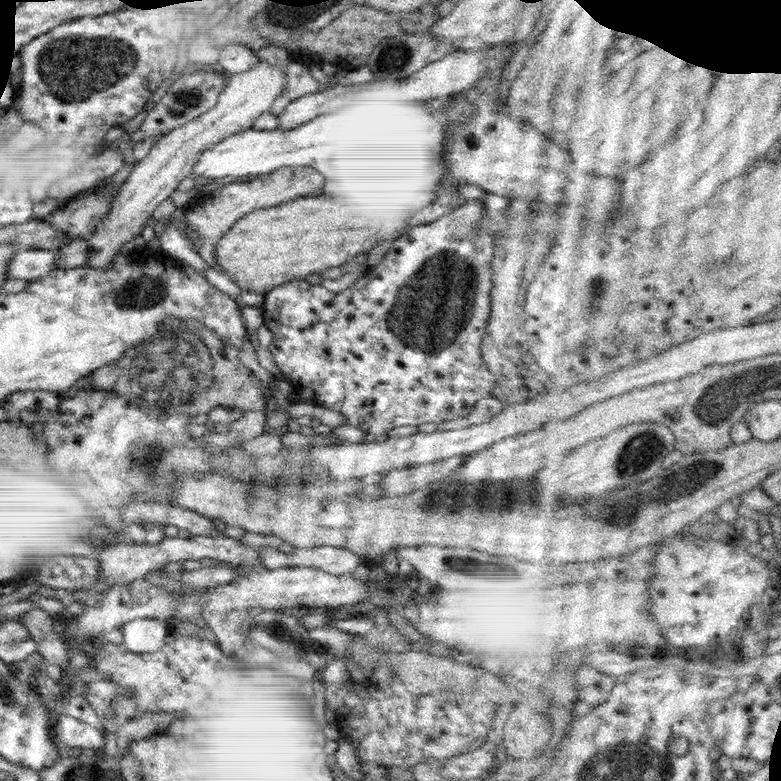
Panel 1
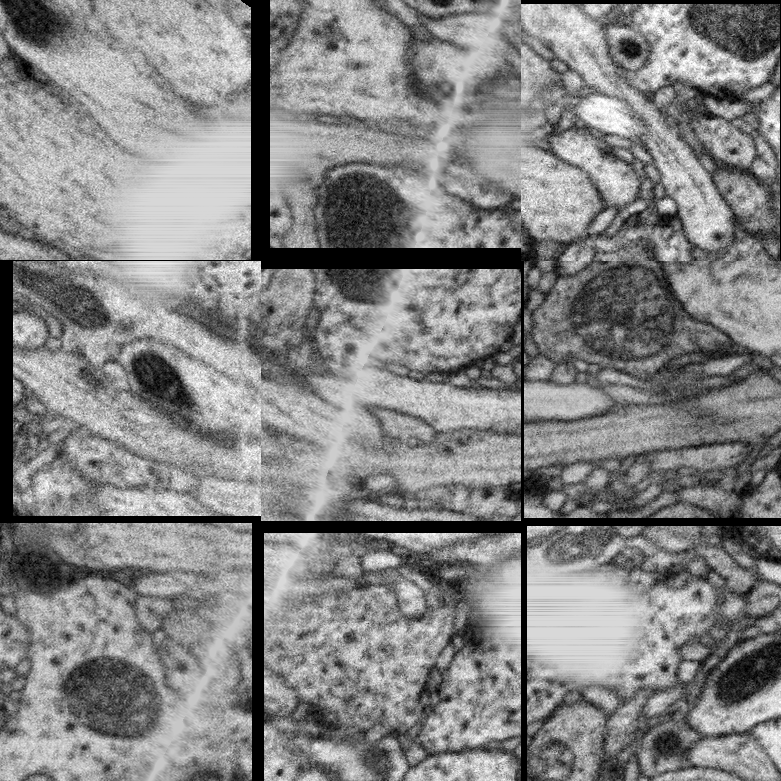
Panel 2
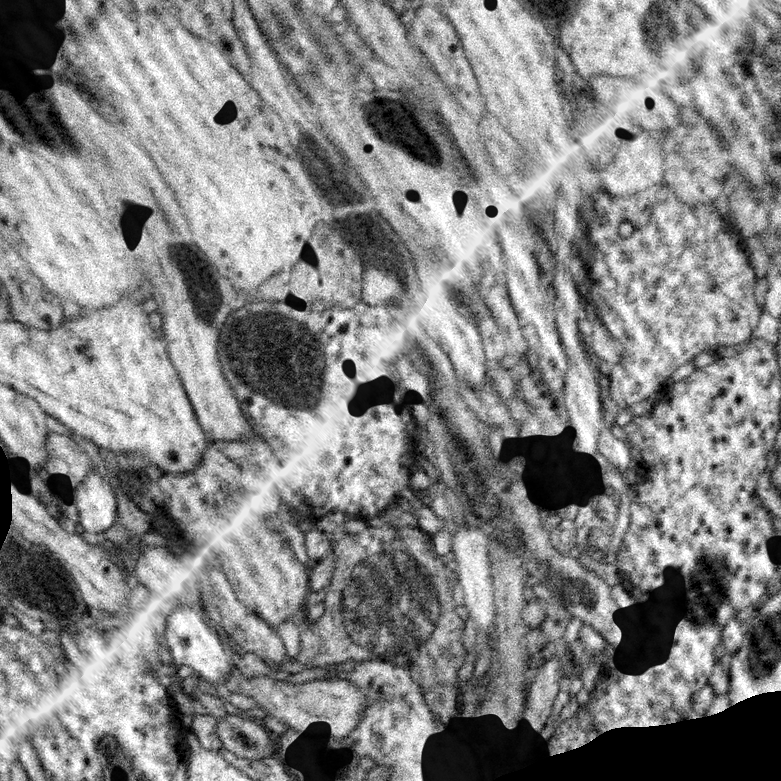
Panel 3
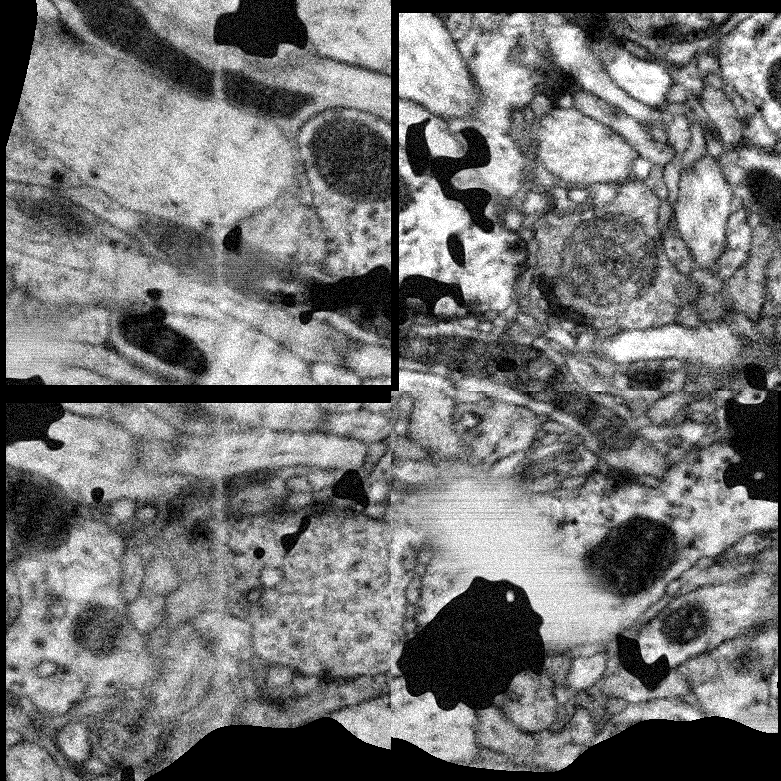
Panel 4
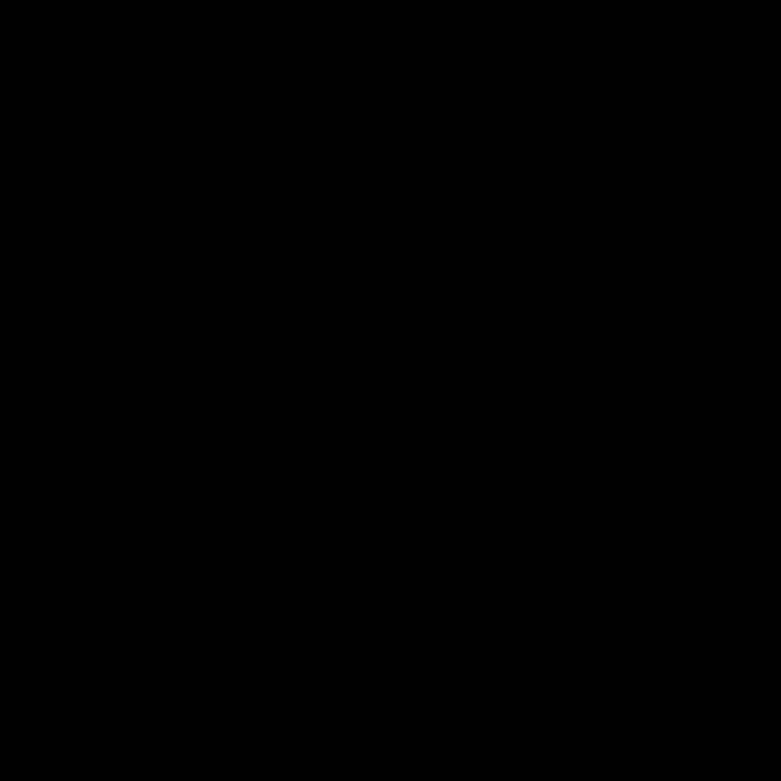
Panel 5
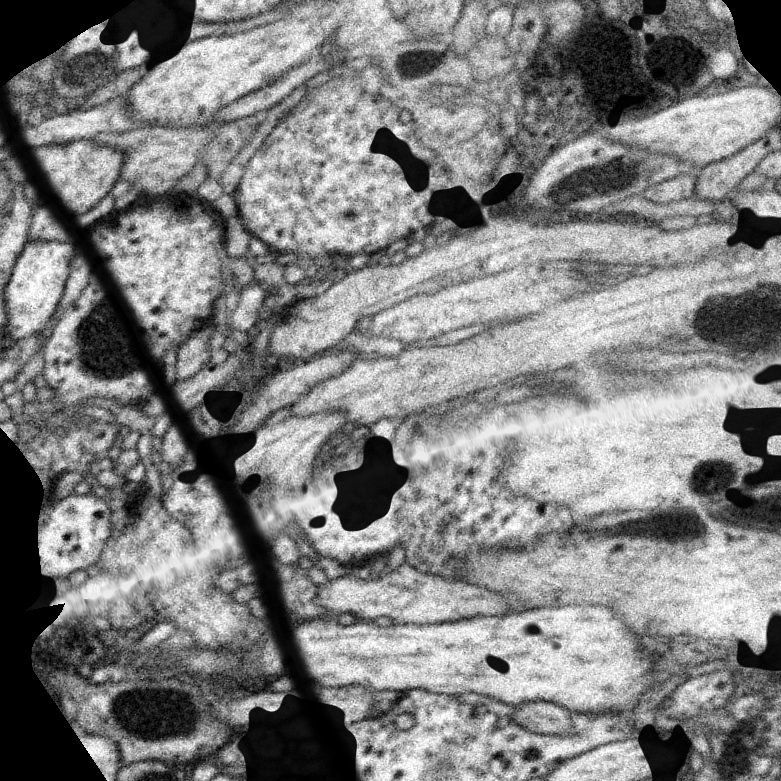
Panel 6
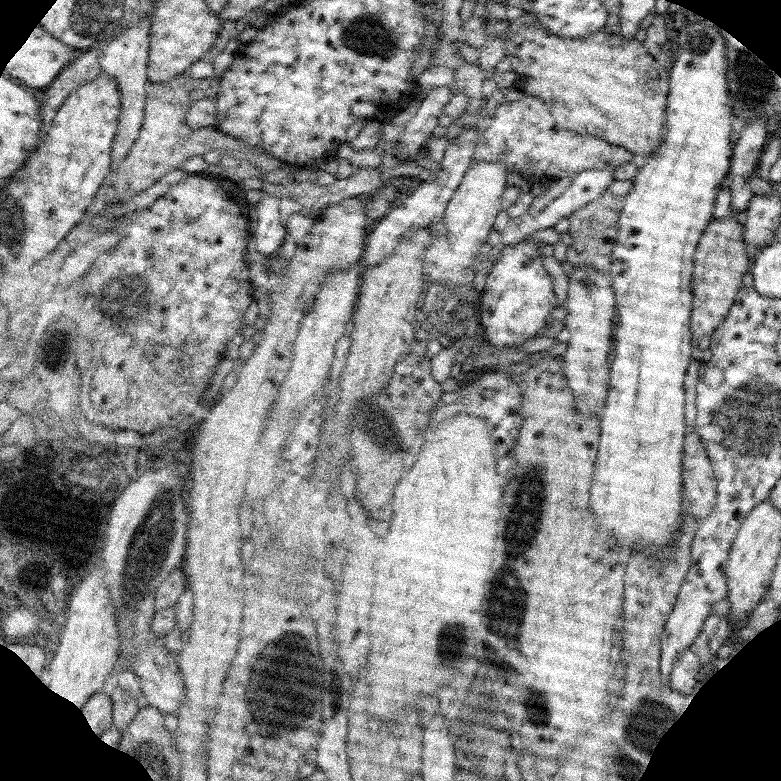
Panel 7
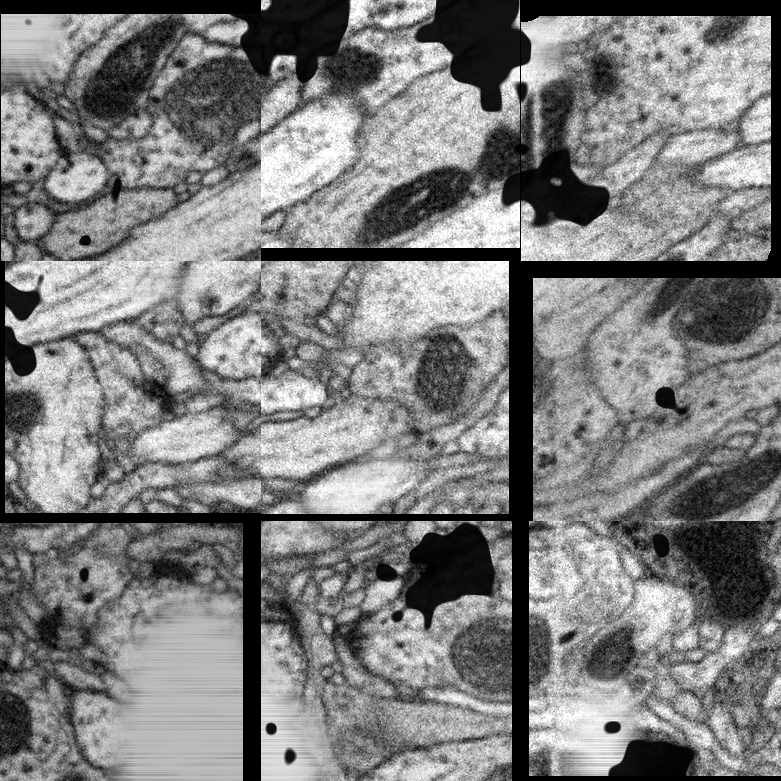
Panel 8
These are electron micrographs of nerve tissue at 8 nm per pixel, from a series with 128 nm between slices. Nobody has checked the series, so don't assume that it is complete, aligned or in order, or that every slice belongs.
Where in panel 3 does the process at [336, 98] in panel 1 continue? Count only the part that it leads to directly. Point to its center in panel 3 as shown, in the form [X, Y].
[157, 568]

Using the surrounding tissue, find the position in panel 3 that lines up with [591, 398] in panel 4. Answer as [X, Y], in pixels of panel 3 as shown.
[536, 573]

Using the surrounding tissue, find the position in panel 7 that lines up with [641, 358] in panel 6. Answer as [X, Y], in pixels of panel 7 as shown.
[332, 580]

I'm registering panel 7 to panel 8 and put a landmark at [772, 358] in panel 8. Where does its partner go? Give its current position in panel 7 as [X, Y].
[215, 693]

